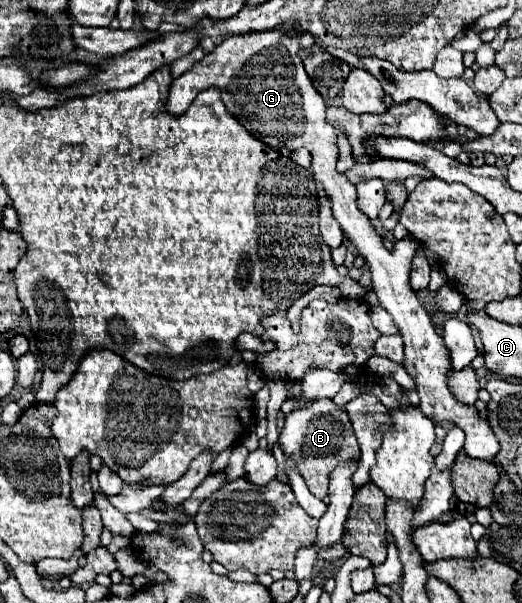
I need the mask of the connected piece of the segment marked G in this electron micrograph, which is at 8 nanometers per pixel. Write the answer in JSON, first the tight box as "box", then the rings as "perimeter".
{"box":[166,28,500,462],"perimeter":[[[278,28],[268,30],[268,32],[258,32],[258,34],[236,34],[226,38],[226,42],[220,42],[210,54],[206,54],[200,62],[196,62],[190,70],[186,70],[182,76],[174,78],[170,84],[170,92],[166,98],[166,110],[174,116],[180,116],[188,110],[188,106],[192,104],[192,100],[196,98],[196,94],[200,94],[202,90],[208,88],[218,88],[222,102],[228,110],[228,114],[232,114],[256,140],[264,142],[266,146],[274,148],[274,150],[300,150],[306,148],[312,152],[312,174],[314,180],[318,184],[322,184],[324,192],[328,194],[330,202],[332,202],[332,212],[334,218],[338,220],[338,224],[342,226],[342,230],[348,234],[350,242],[354,244],[354,248],[360,252],[360,256],[366,260],[370,274],[372,274],[372,288],[380,298],[380,306],[392,314],[394,322],[400,328],[400,336],[404,338],[404,352],[406,352],[406,360],[404,360],[404,368],[406,372],[416,380],[416,392],[420,396],[420,410],[434,422],[452,422],[458,428],[464,430],[466,434],[466,444],[464,450],[470,458],[480,458],[480,460],[490,460],[494,462],[494,456],[500,450],[498,438],[492,432],[492,426],[488,424],[486,418],[480,416],[480,412],[476,410],[476,406],[468,406],[462,404],[460,400],[456,400],[448,388],[448,374],[452,372],[452,364],[450,364],[450,352],[444,344],[444,338],[436,332],[426,308],[422,306],[422,302],[416,298],[414,290],[410,290],[410,266],[412,266],[412,258],[416,254],[418,242],[414,242],[414,238],[406,238],[396,242],[396,248],[390,252],[384,248],[380,236],[376,234],[372,222],[358,210],[356,206],[356,188],[354,184],[348,182],[348,178],[344,174],[336,172],[336,160],[338,160],[338,148],[334,146],[336,142],[336,132],[334,126],[330,126],[326,122],[326,102],[324,98],[314,90],[300,58],[298,58],[298,44],[300,44],[300,36],[288,36],[288,34],[280,34]]]}

